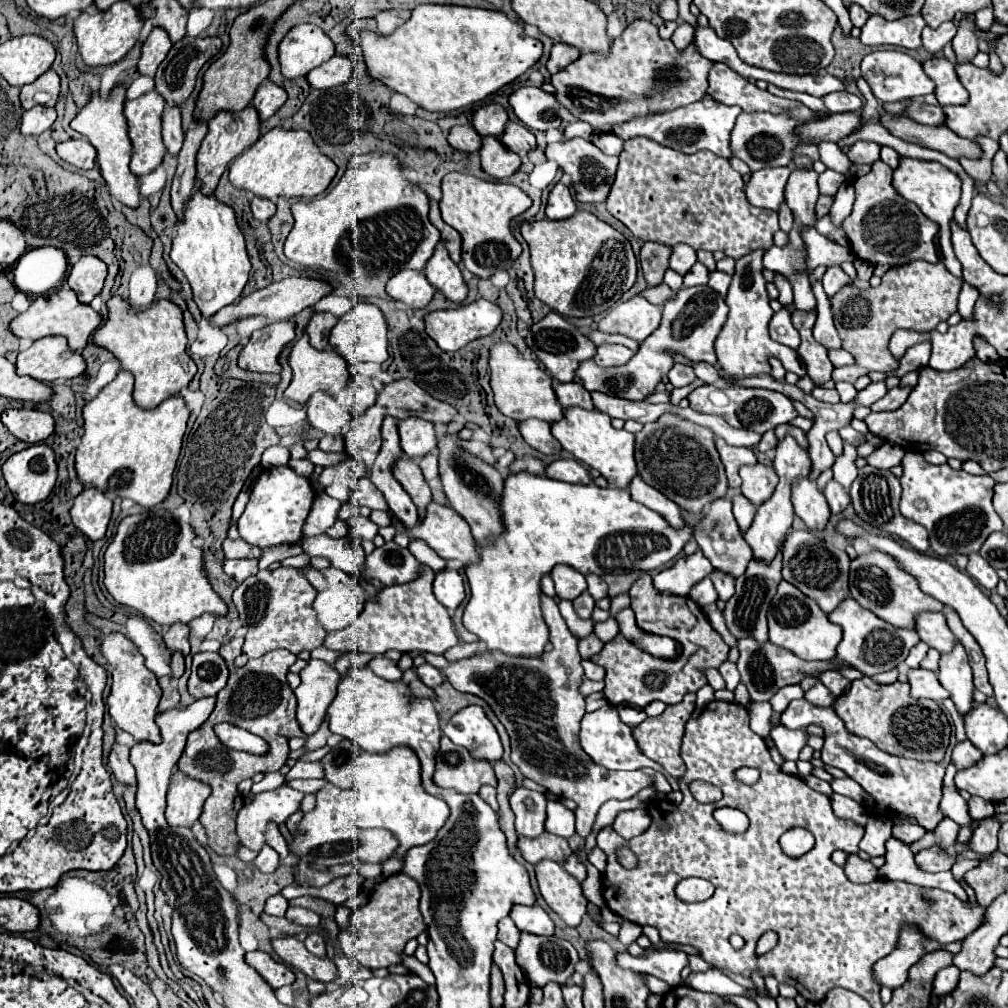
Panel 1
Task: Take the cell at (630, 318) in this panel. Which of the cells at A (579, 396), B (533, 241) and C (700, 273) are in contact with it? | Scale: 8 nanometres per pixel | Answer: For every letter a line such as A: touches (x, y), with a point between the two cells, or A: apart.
A: apart
B: touches (611, 307)
C: apart

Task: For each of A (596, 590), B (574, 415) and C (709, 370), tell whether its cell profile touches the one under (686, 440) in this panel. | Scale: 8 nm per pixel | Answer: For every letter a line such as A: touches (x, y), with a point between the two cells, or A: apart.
A: apart
B: touches (634, 455)
C: apart

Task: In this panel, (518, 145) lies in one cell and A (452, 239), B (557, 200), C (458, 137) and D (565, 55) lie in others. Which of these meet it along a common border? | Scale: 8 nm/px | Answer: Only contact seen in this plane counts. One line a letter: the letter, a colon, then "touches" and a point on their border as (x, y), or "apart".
A: apart
B: apart
C: apart
D: apart

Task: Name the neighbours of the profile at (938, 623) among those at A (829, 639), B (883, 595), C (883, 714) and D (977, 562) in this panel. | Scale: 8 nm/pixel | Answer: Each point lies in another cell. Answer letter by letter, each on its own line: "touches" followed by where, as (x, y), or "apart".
A: apart
B: touches (924, 611)
C: apart
D: apart

